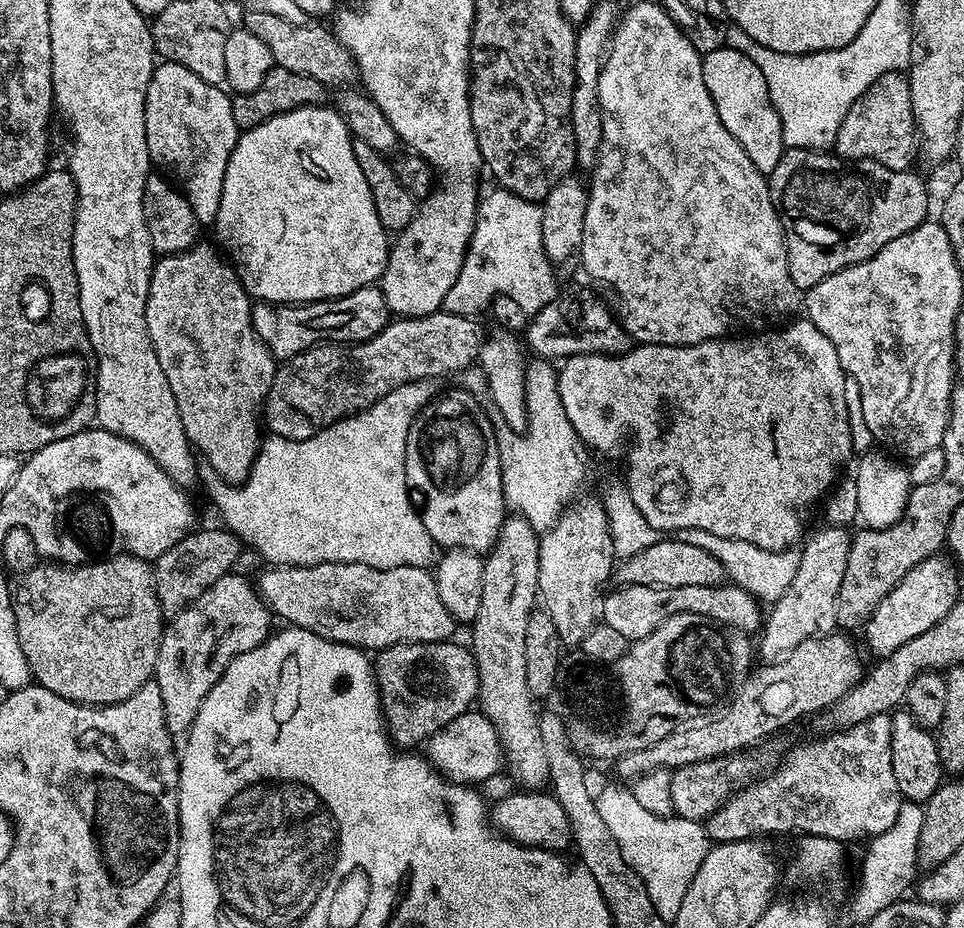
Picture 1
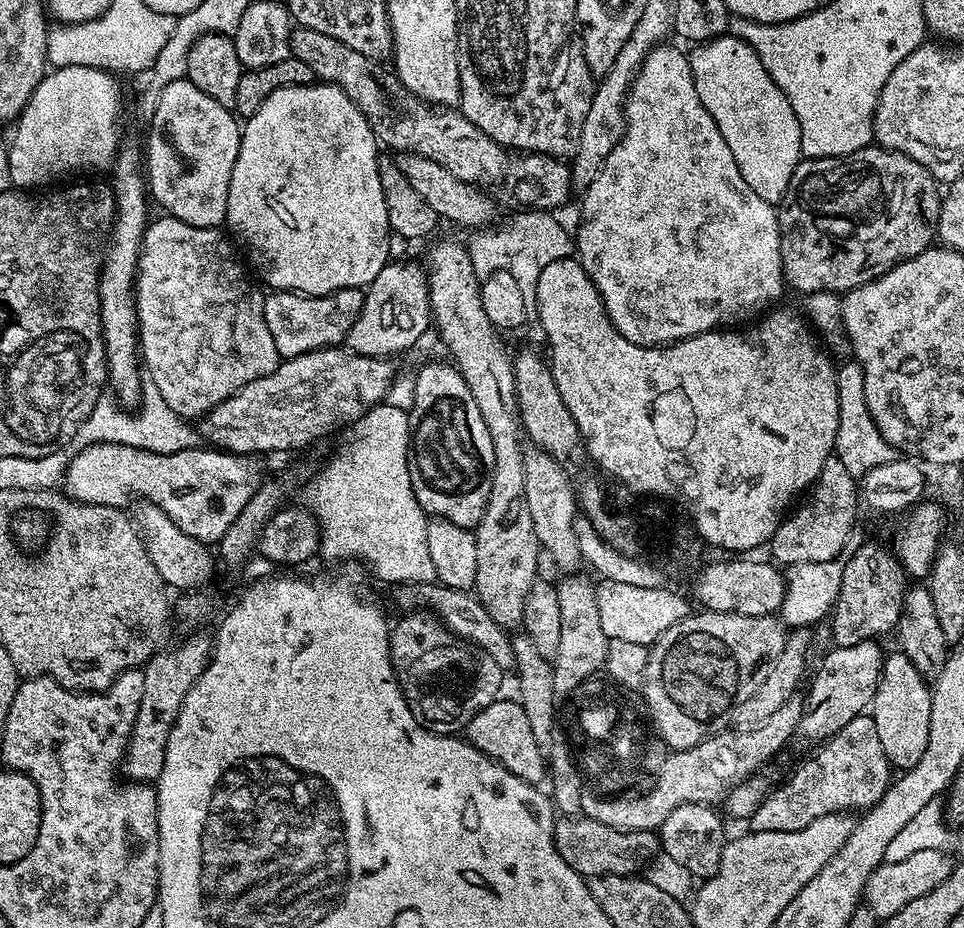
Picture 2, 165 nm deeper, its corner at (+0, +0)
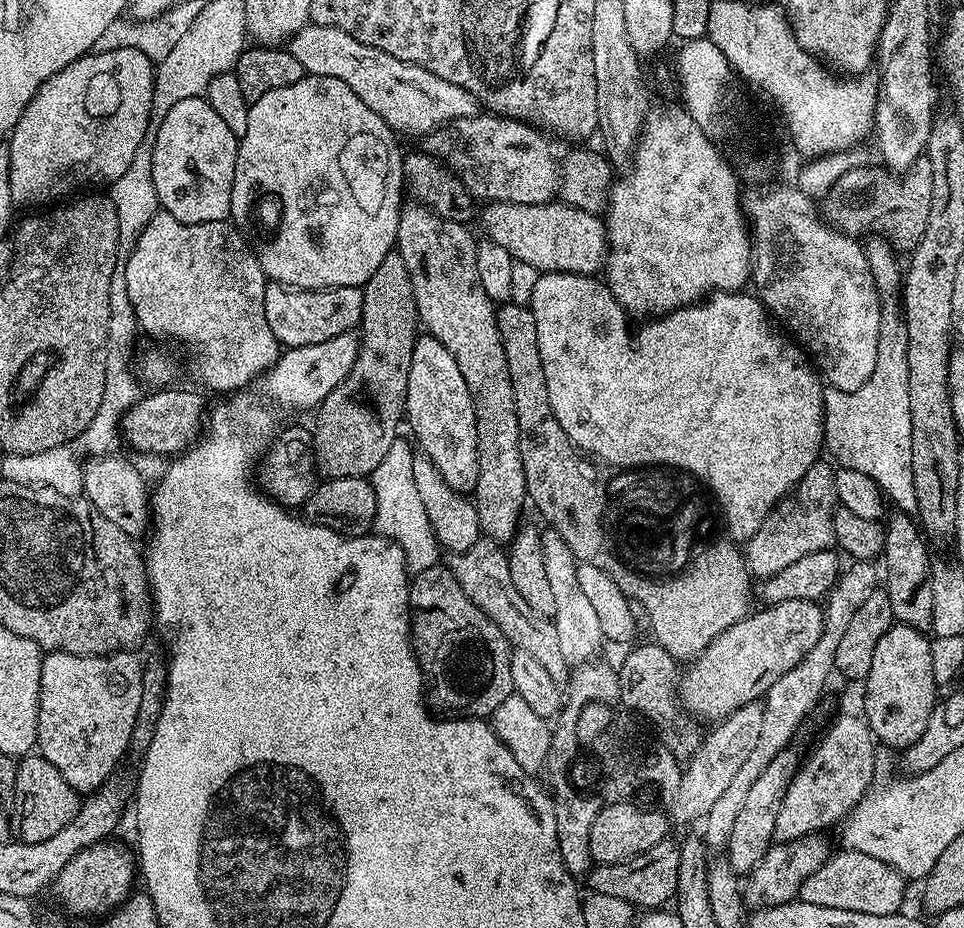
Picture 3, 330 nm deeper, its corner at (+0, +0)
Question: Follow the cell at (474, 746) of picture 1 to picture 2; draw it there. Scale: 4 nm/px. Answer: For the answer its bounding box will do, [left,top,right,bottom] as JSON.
[466,698,549,785]

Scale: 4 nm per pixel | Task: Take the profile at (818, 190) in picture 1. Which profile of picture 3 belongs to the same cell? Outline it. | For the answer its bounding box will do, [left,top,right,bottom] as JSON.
[822,158,934,249]

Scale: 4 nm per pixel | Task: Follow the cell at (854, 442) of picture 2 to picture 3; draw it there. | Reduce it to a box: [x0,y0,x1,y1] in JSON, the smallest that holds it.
[824,260,916,513]

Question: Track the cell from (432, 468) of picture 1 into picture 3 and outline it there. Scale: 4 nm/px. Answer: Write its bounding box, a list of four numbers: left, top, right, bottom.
[404,334,480,493]

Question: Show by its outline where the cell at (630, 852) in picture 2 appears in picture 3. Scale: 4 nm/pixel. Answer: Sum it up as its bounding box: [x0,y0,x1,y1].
[586,838,680,910]

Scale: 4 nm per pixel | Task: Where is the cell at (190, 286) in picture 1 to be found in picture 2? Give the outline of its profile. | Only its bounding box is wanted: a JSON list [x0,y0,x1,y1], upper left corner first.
[134,214,282,422]

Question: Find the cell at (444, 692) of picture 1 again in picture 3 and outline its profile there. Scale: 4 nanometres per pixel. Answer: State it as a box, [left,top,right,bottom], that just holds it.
[408,566,513,718]

